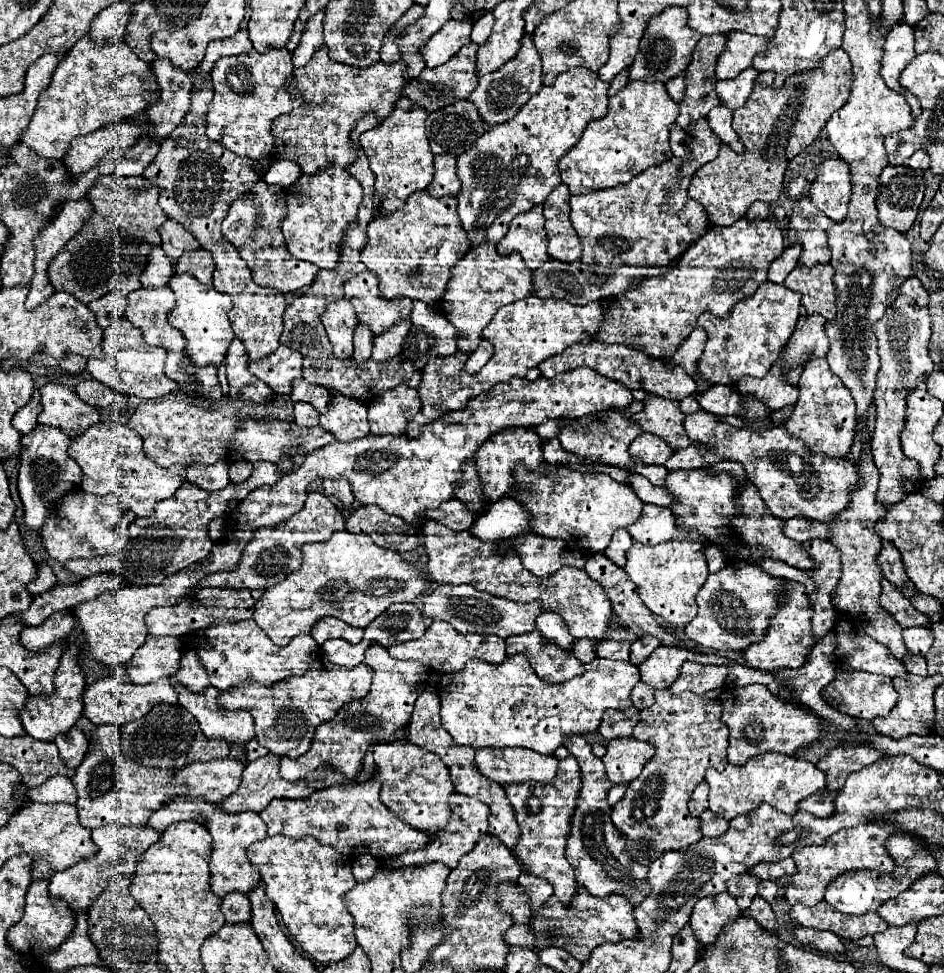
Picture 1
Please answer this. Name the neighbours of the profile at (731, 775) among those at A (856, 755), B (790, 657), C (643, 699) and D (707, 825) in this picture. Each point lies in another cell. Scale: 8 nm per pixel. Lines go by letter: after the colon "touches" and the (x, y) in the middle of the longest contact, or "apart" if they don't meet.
A: touches (825, 775)
B: apart
C: apart
D: touches (718, 815)

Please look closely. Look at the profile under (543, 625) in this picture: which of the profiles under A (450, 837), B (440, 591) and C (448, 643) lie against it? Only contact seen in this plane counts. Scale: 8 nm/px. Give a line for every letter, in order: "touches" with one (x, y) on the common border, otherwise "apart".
A: apart
B: touches (535, 620)
C: apart

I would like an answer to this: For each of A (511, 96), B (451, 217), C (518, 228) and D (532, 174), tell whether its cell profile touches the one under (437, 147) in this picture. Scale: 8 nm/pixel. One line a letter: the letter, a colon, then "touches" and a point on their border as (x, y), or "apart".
A: touches (478, 112)
B: apart
C: apart
D: touches (474, 142)

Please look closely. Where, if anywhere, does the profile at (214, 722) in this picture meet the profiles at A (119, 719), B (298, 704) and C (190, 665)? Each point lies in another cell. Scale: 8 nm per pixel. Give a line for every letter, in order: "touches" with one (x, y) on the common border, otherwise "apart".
A: touches (175, 690)
B: touches (236, 710)
C: touches (188, 689)

